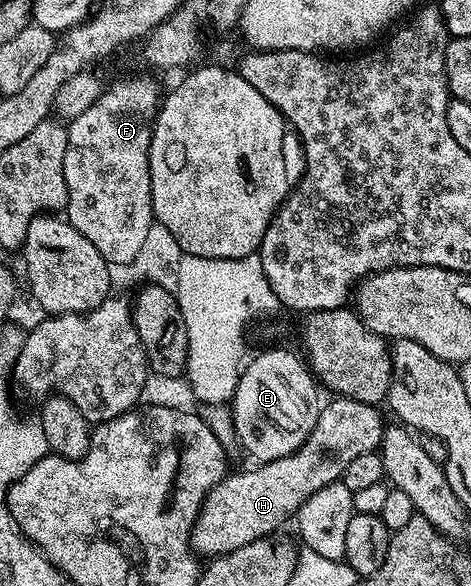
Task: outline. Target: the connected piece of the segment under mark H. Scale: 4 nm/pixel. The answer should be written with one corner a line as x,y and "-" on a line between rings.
332,397
320,408
320,416
306,441
294,453
286,457
278,457
269,463
252,465
249,471
236,471
224,476
223,481
214,485
210,493
204,498
202,509
192,526
191,550
197,556
215,557
225,555
234,549
242,549
242,545
250,545
255,539
269,538
284,522
291,520
296,510
302,506
307,499
313,498
318,489
326,489
331,483
341,482
344,478
346,465
362,457
362,453
376,451
384,436
386,420
380,416
381,408
371,403
363,403
357,399
345,399
343,397

